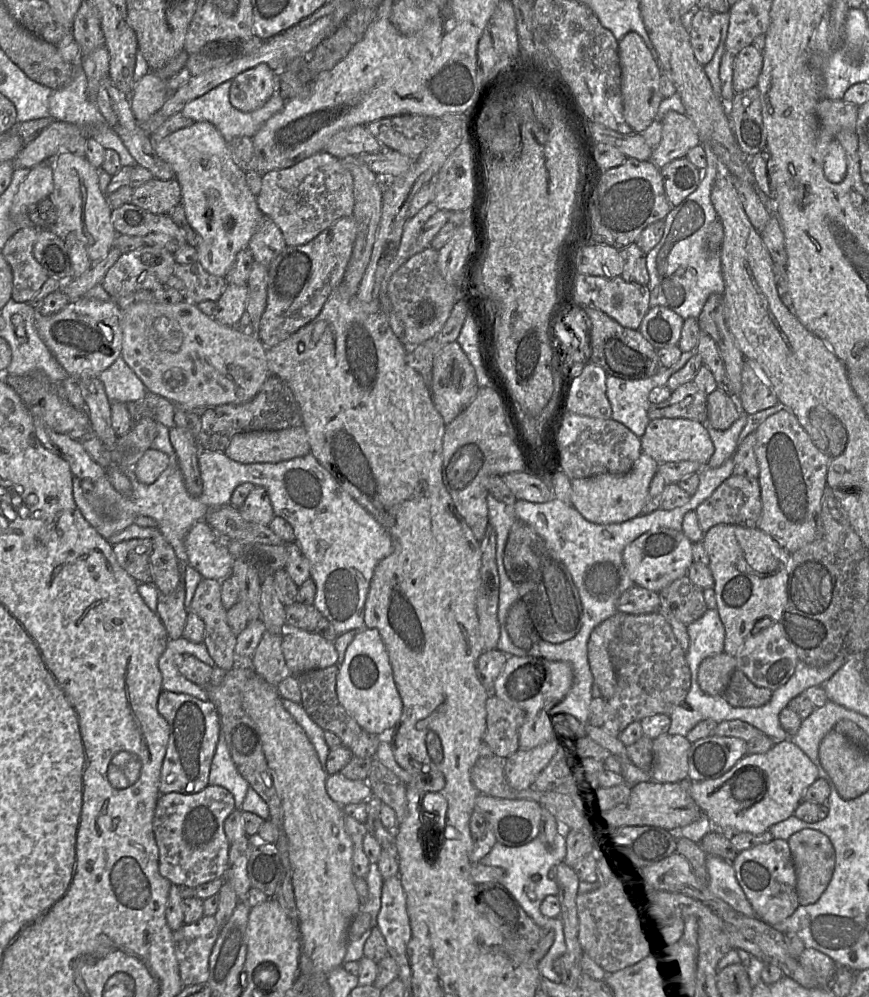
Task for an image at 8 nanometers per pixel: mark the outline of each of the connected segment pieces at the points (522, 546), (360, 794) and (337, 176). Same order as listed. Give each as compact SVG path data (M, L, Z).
M516 519L510 528L503 563L540 638L550 643L572 639L582 626L583 606L579 591L564 563L536 531L520 519Z
M340 773L328 775L326 788L329 796L342 807L367 802L373 794L367 781L350 780Z
M321 151L289 168L262 175L256 202L262 214L277 225L286 245L304 245L337 220L352 215L355 204L353 177L340 160Z

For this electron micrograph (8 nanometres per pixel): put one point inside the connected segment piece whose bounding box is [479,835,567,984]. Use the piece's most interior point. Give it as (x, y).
(526, 867)

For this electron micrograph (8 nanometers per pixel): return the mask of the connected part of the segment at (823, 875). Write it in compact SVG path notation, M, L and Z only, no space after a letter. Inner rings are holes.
M811 828L792 834L787 840L794 861L800 905L816 903L826 890L835 867L830 839Z

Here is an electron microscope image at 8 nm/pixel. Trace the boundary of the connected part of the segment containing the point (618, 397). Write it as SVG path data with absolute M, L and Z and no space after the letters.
M695 352L683 353L677 363L669 368L661 367L651 377L644 379L622 379L607 375L606 395L611 405L612 419L622 423L641 438L649 423L648 409L650 391L663 387L671 375L681 369Z

